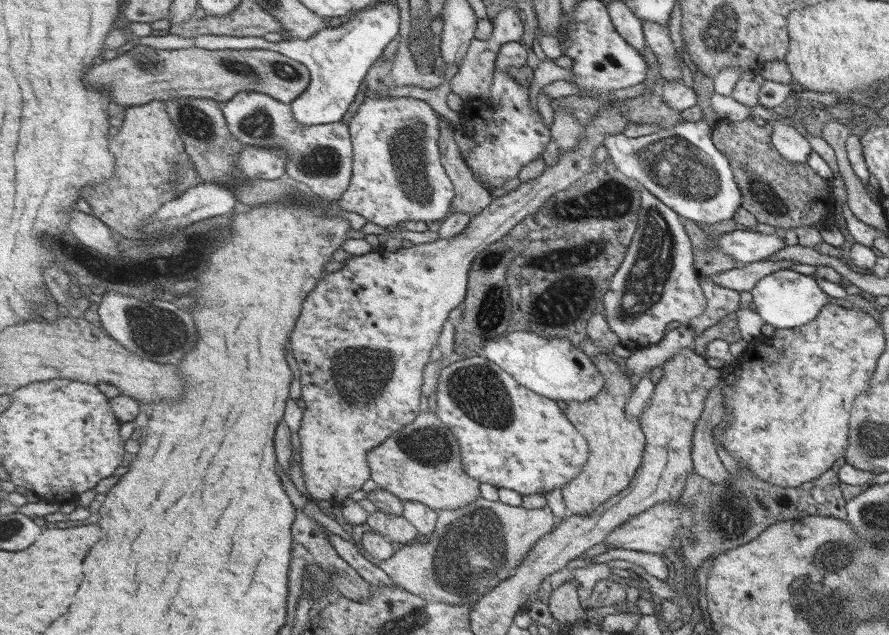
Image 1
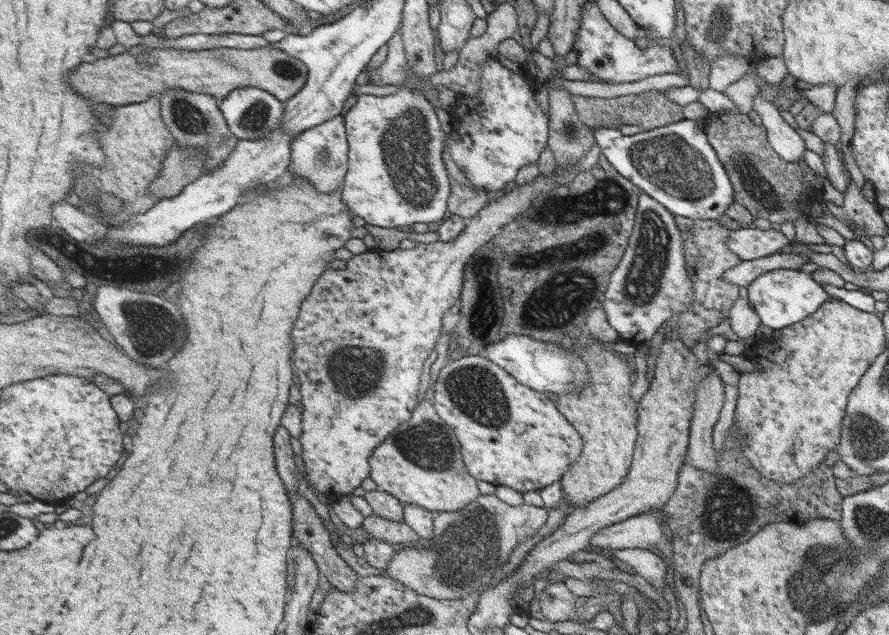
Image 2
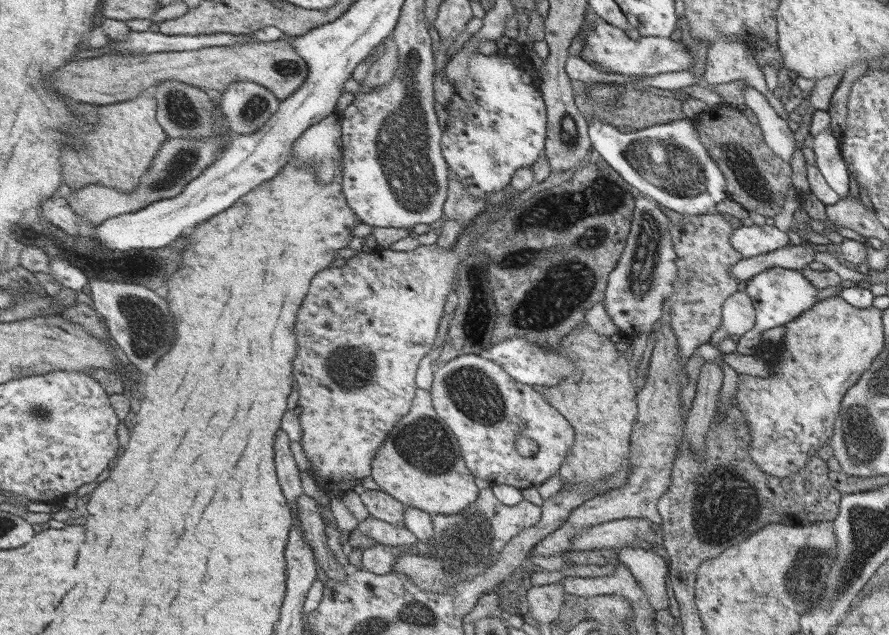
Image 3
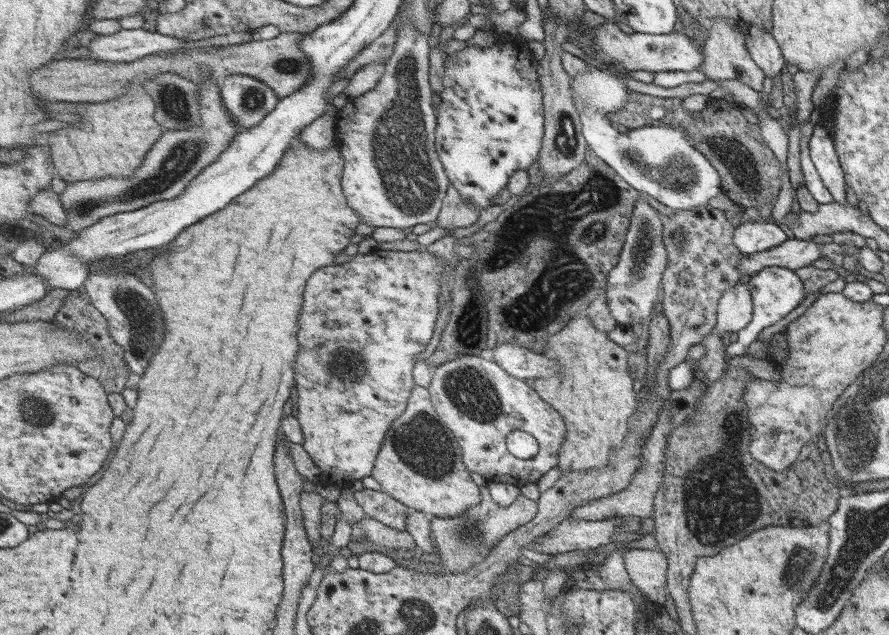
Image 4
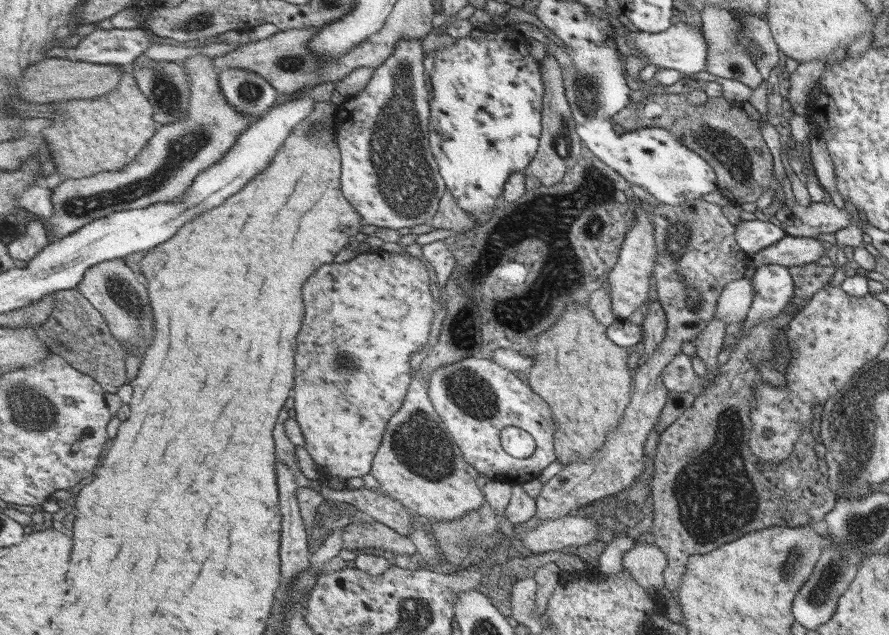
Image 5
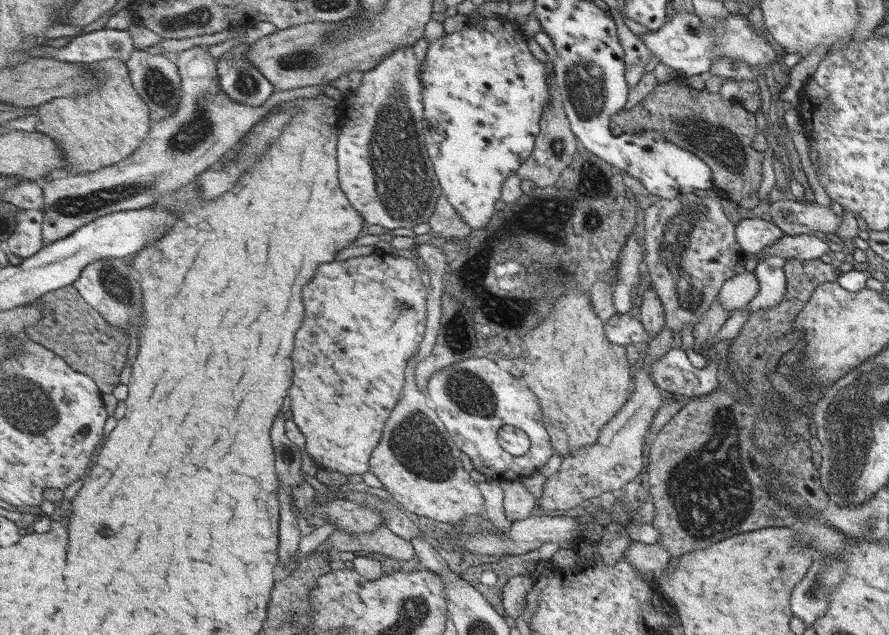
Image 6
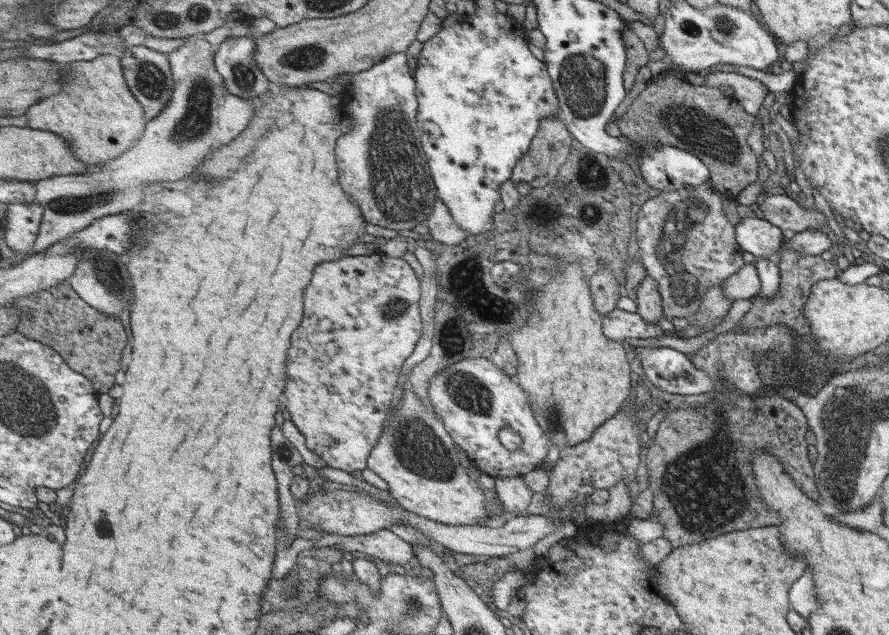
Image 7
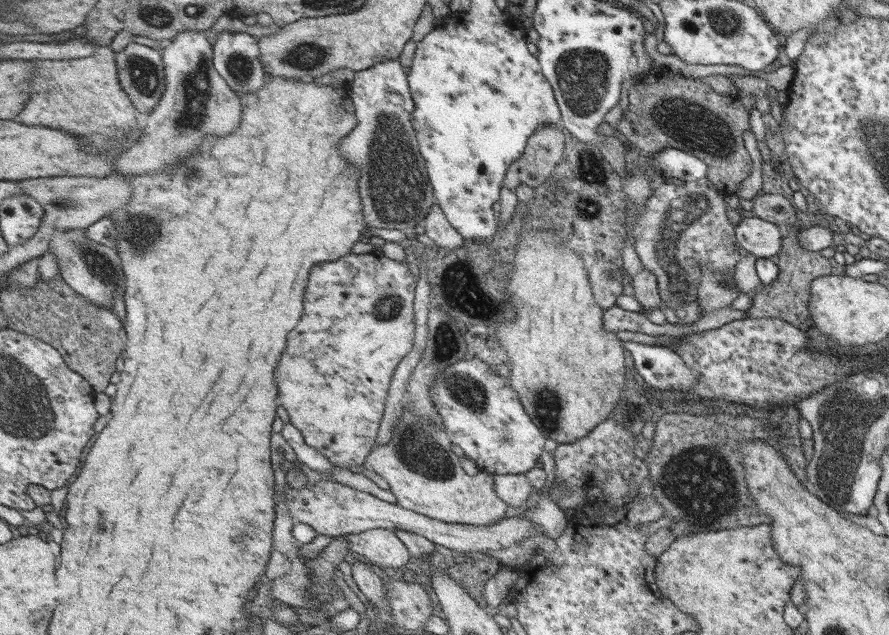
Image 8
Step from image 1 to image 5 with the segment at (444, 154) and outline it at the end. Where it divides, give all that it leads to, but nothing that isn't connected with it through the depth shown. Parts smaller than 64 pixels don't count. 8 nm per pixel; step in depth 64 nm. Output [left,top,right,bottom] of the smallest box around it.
[429,191,475,233]

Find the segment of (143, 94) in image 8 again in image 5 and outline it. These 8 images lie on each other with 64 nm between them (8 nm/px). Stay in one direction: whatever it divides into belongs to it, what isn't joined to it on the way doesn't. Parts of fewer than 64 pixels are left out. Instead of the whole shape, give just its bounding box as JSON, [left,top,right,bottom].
[132,55,192,124]

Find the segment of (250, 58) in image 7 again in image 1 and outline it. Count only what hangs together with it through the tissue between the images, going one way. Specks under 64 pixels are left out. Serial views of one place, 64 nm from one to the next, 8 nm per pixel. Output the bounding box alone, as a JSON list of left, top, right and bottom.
[222,92,354,202]

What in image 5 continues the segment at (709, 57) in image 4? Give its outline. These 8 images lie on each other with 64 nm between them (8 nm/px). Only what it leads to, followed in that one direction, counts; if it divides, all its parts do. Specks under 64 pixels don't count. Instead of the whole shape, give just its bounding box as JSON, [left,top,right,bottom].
[699,6,763,89]

